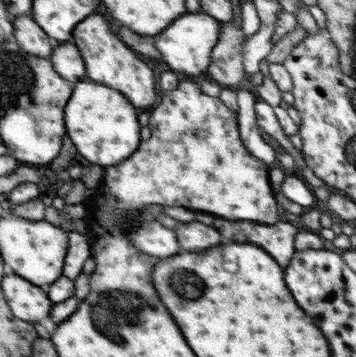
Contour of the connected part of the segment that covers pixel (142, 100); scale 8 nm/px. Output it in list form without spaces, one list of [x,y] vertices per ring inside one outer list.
[[[87,16],[79,28],[75,28],[75,44],[79,44],[79,50],[83,52],[83,60],[87,60],[87,76],[97,84],[107,84],[109,88],[115,88],[117,92],[123,92],[135,108],[143,108],[155,102],[155,80],[153,72],[129,50],[123,46],[121,40],[115,38],[115,34],[109,30],[107,22],[101,16]]]

